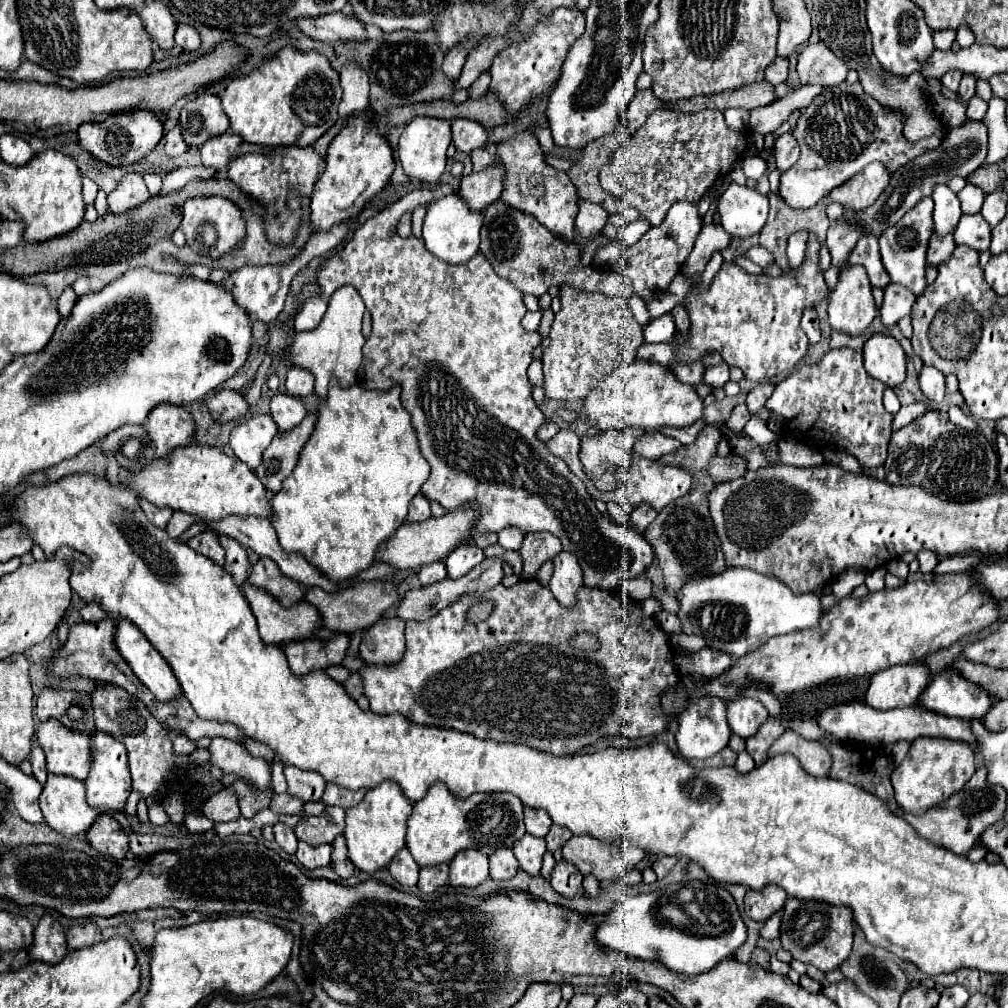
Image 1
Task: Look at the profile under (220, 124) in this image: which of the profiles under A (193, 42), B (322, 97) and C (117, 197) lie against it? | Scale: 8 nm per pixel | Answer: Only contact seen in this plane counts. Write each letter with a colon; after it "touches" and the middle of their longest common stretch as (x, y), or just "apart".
A: apart
B: touches (224, 112)
C: apart

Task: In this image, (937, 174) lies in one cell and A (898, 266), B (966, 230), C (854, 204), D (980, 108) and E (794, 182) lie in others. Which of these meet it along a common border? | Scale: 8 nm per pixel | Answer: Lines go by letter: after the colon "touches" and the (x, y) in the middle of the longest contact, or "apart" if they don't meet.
A: touches (904, 214)
B: apart
C: touches (876, 198)
D: touches (974, 119)
E: touches (919, 155)

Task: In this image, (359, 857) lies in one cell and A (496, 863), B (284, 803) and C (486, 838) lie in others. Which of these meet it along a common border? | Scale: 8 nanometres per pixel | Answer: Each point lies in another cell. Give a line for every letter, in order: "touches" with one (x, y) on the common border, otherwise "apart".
A: apart
B: apart
C: touches (406, 824)

